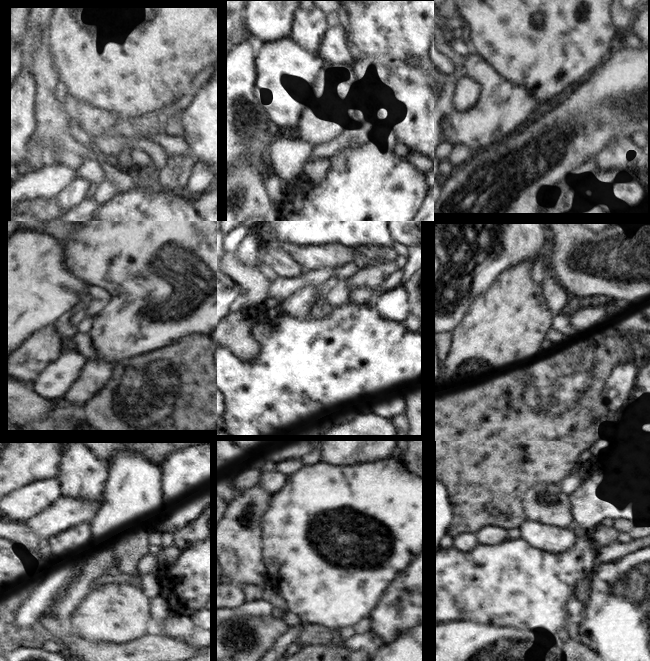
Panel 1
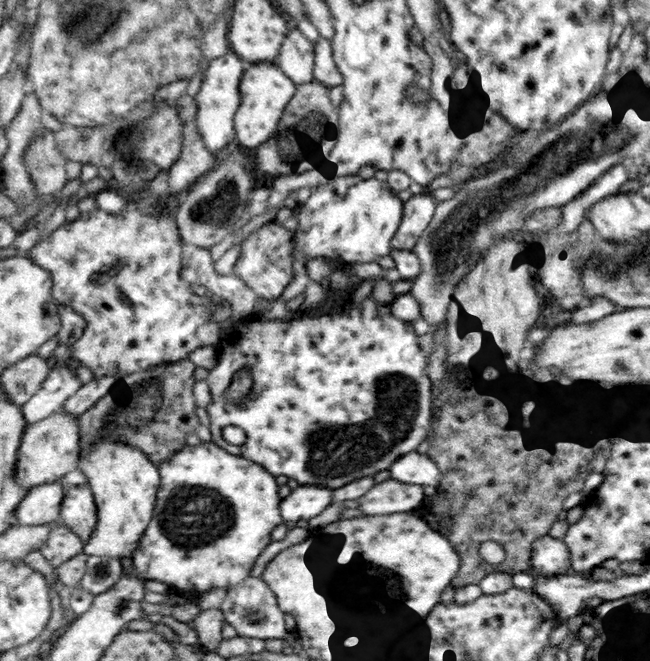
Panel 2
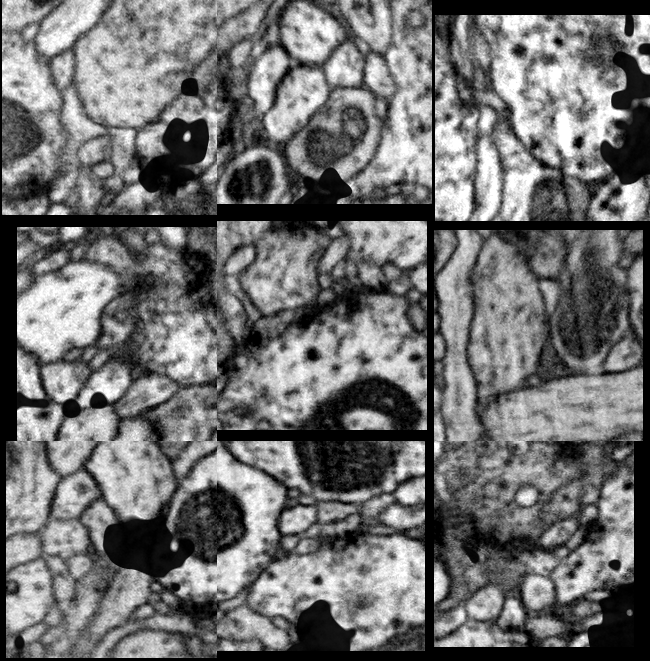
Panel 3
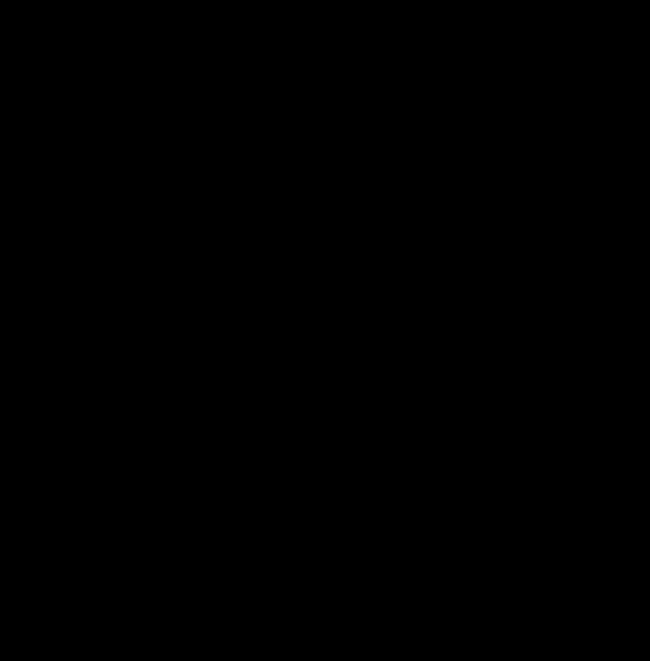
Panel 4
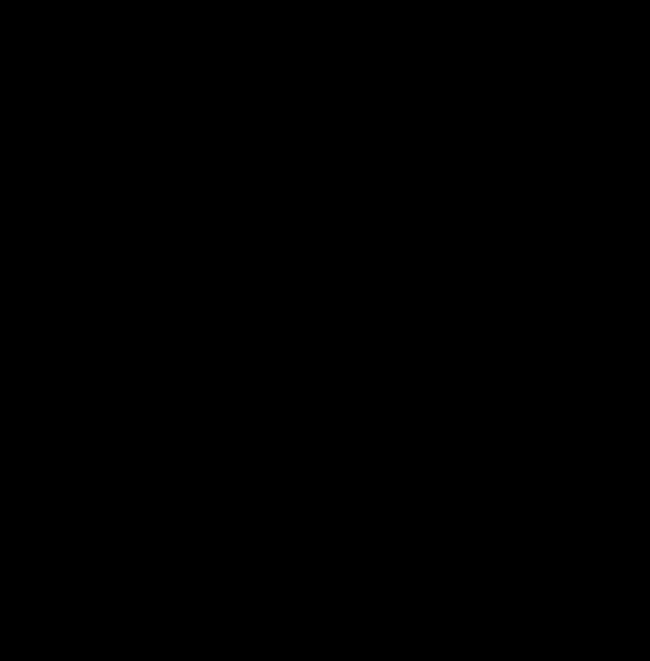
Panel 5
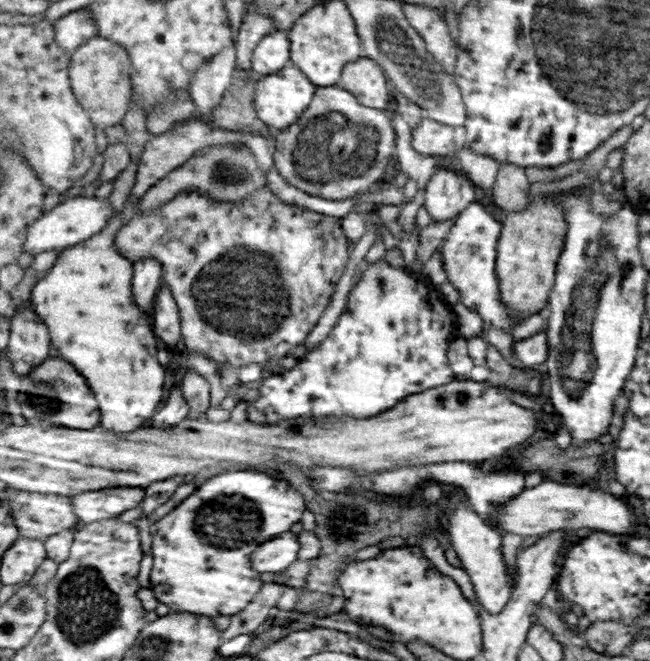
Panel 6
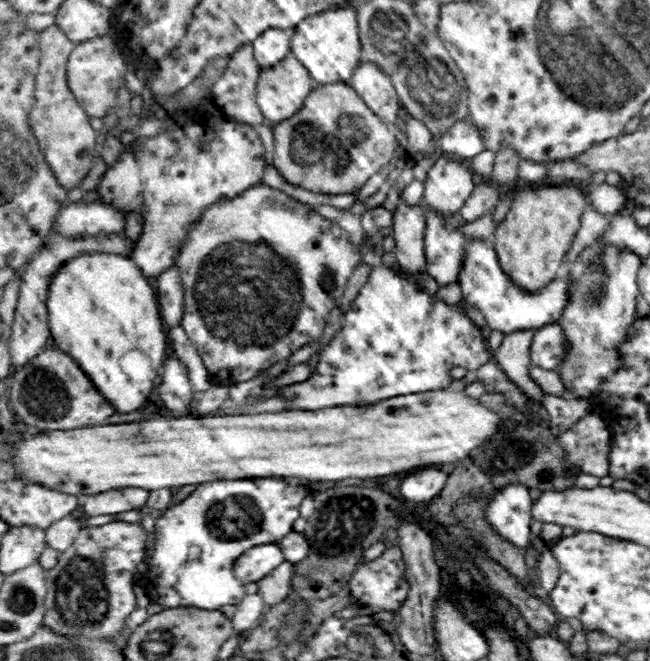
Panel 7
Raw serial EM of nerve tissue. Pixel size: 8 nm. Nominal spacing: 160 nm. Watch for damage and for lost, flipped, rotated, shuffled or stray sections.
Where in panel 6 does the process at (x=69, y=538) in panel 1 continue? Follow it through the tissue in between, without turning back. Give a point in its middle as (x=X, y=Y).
(x=38, y=516)

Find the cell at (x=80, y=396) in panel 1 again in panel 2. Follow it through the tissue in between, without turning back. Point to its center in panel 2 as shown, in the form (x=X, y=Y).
(x=89, y=395)

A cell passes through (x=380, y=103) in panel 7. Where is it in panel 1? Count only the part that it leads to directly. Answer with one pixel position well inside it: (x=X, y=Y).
(x=311, y=24)

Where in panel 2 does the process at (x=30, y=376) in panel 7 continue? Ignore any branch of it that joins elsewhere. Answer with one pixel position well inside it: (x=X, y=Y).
(x=52, y=449)

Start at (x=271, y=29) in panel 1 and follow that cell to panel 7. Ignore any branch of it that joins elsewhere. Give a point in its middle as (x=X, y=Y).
(x=329, y=45)

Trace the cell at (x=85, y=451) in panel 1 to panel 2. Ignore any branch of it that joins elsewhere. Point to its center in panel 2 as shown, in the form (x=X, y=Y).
(x=80, y=514)

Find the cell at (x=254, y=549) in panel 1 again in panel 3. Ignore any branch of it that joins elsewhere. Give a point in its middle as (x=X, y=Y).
(x=243, y=623)

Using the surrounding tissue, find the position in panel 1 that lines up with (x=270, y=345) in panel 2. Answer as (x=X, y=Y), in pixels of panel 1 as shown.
(x=273, y=331)

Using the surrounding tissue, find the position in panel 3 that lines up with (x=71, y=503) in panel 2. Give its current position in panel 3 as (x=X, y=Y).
(x=88, y=504)

